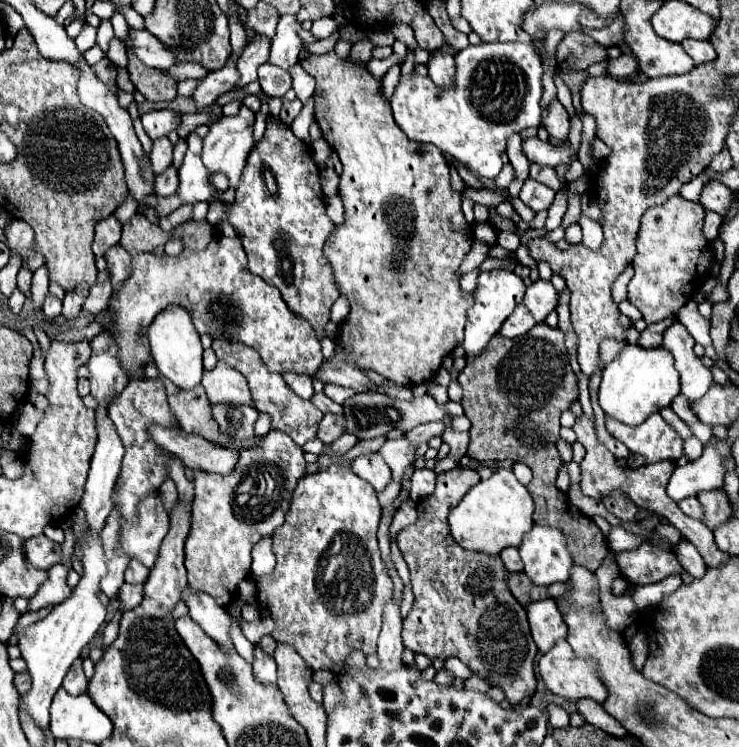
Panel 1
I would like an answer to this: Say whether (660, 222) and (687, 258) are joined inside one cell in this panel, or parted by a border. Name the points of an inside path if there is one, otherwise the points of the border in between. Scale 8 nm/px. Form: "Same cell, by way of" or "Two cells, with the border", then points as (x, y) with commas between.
Same cell, by way of (671, 241)

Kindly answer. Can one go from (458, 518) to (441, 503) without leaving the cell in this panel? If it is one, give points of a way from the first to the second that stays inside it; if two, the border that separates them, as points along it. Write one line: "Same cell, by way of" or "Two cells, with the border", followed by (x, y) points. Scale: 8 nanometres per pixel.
Two cells, with the border (481, 480), (448, 514), (447, 519), (450, 532), (453, 539), (462, 548), (475, 550), (476, 552), (485, 552), (491, 555), (500, 555)

